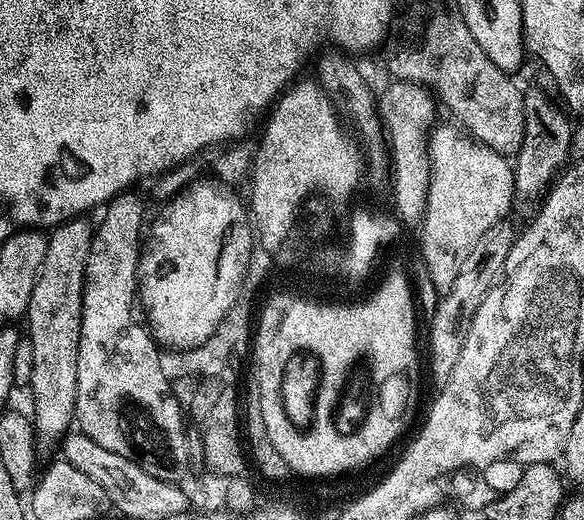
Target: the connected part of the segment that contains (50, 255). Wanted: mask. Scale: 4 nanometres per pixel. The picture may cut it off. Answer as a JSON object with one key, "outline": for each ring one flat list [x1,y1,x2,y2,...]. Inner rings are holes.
{"outline":[[89,219,66,220,49,233,48,250,44,250,44,262,36,286,32,286,32,298,24,317,24,323,30,327,28,339,32,342,32,378,28,385,28,391,34,395,32,425,39,441,61,441,75,423,84,274,95,229,86,220]]}

